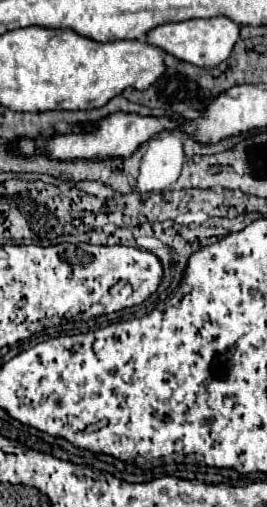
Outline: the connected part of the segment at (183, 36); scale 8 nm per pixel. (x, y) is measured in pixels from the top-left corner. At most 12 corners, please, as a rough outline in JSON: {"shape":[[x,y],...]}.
{"shape":[[223,16],[161,24],[147,44],[219,66],[239,40]]}

